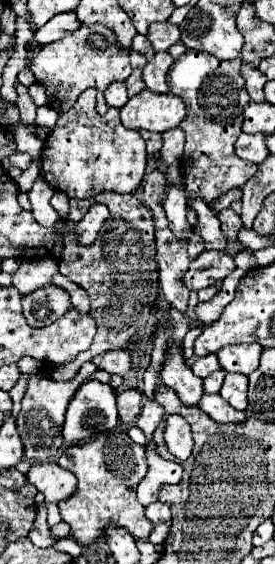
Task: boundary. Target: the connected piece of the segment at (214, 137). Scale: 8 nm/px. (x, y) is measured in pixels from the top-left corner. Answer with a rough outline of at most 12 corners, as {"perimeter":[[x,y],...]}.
{"perimeter":[[186,51],[184,99],[190,199],[214,203],[258,169],[234,153],[250,101],[240,59]]}

